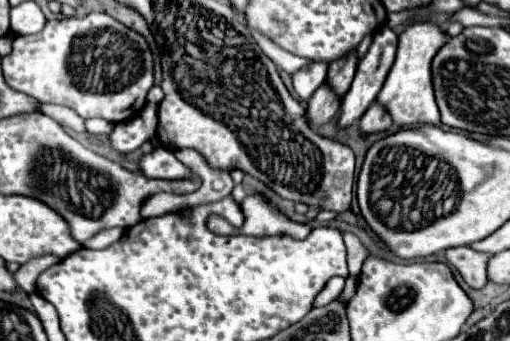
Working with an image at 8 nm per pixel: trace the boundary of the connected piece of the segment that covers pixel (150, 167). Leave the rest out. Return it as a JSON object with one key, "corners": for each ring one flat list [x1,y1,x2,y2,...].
{"corners":[[157,147,149,155,145,155,141,161,141,171,147,177,161,177,161,179,191,179,193,171,185,167,171,149]]}

